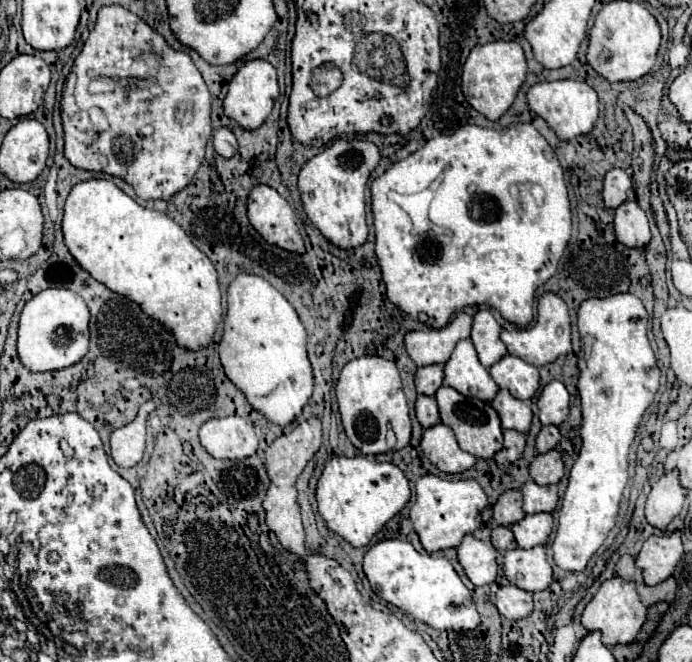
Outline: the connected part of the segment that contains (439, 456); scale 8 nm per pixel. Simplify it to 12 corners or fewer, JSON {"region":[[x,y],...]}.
{"region":[[444,423],[426,429],[420,447],[444,473],[474,467]]}

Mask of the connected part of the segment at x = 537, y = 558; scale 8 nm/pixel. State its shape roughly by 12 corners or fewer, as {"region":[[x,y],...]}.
{"region":[[542,545],[504,555],[504,577],[542,591],[552,567]]}

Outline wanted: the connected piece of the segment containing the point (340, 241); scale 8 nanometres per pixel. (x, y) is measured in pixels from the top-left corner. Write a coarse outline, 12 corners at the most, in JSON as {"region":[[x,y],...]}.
{"region":[[336,139],[306,161],[308,219],[340,249],[368,237],[364,191],[378,147]]}

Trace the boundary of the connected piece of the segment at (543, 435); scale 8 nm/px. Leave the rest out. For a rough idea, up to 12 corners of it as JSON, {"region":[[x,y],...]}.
{"region":[[556,425],[542,427],[536,437],[538,453],[556,449],[560,431]]}

